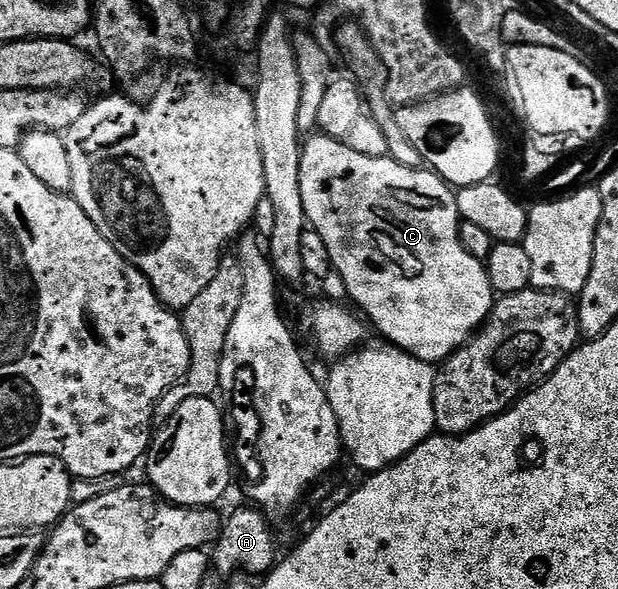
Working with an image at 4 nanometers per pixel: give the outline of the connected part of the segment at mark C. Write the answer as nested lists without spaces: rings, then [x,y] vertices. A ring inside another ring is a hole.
[[[314,134],[310,141],[302,144],[302,161],[300,162],[300,198],[304,198],[304,210],[309,227],[324,238],[324,246],[328,246],[328,254],[334,263],[333,271],[344,278],[347,297],[364,313],[365,319],[378,327],[378,332],[383,336],[383,341],[389,342],[393,347],[400,348],[409,356],[420,358],[424,363],[437,366],[443,360],[447,360],[461,344],[466,343],[488,318],[488,314],[494,308],[496,293],[492,282],[486,273],[483,261],[472,258],[468,250],[458,237],[460,217],[458,214],[458,197],[455,189],[447,184],[437,172],[427,170],[425,167],[409,168],[400,166],[400,162],[390,159],[389,155],[382,157],[369,156],[367,153],[358,153],[352,150],[341,139],[334,139],[323,134]]]

